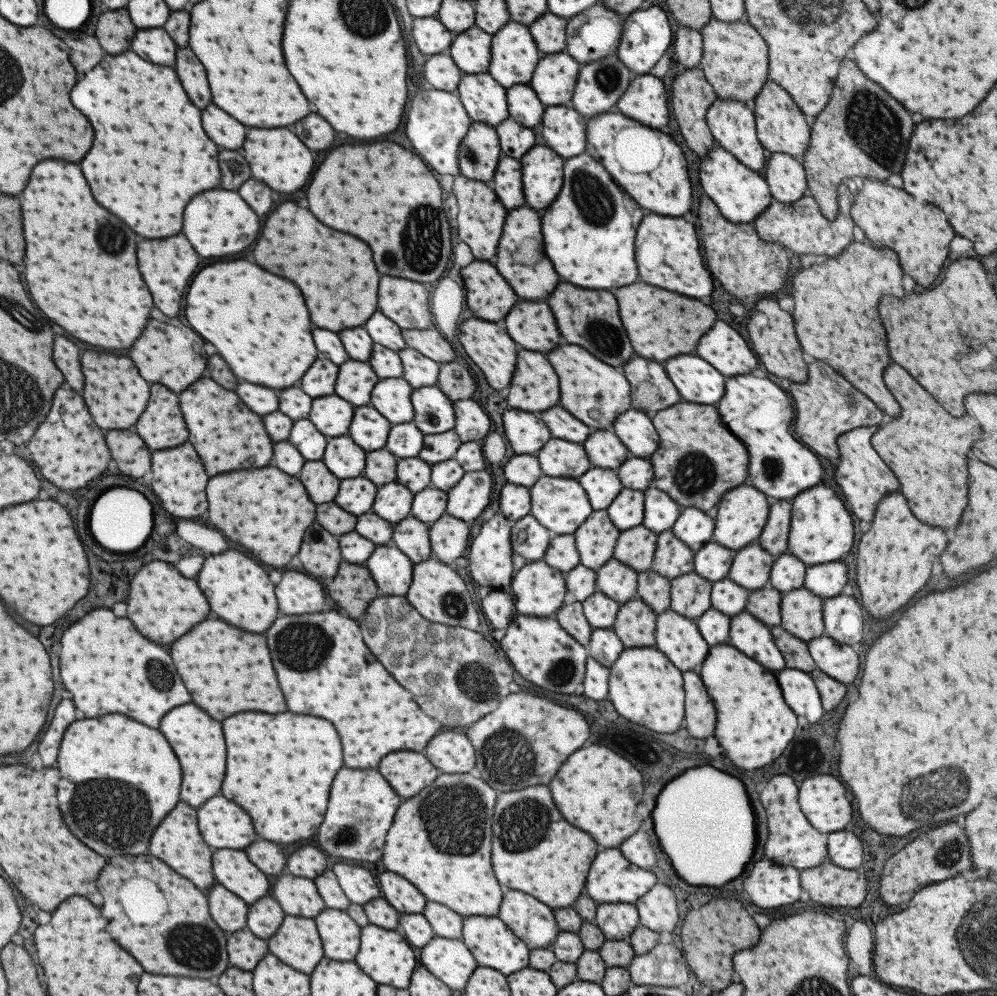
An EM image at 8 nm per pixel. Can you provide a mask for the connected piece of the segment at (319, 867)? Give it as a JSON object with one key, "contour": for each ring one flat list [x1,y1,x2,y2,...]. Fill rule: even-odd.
{"contour":[[303,846,289,854,285,868,293,876,314,880,326,870,325,864,327,860,319,850,315,850,313,846]]}

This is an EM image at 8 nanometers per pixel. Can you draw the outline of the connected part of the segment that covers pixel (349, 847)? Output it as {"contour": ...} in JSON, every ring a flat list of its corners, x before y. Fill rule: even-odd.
{"contour":[[341,768,331,782,325,818,317,828,317,844,331,856,375,862,381,856,383,838,399,802,377,770]]}

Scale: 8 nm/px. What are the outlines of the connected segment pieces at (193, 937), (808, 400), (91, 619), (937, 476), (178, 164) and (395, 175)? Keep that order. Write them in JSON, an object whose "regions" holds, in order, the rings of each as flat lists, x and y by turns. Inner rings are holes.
{"regions":[[[115,856,115,858,109,858,105,862,105,866,101,868,101,874,97,878,97,890,101,892,103,896,103,906,101,906,101,914,105,914,105,918,109,920,107,922,107,930,111,934,111,938,123,948,127,950,141,966,145,972,149,974,169,974,169,976,187,976,187,978,211,978,211,976,219,976,227,966,227,956,225,956,225,933,221,931,213,920,209,918,207,914,207,898,201,890,197,890,189,880,181,878,179,874,175,874,169,866,165,866,161,860,153,858,153,856],[127,878,139,878,139,880,149,880,157,890,159,894,163,896,163,904,155,900,153,906,157,906,155,910,145,910,141,914,141,918,145,916,159,916,157,922,153,924,131,924,129,922,129,916,125,912,125,906,121,904,121,898,119,898,119,888,127,882]],[[813,360,809,364,809,376,805,382,791,384,789,394,795,404,795,432,801,442,812,451,835,462,837,454,836,438,859,426,873,426,877,424,883,414,875,410,869,398,853,389,838,372,833,372,825,362]],[[103,608,85,614,81,620,77,620,63,632,59,644,59,674,65,690,71,692,75,708,83,712,83,718,119,712,149,728,157,728,165,712,169,712,173,706,187,704,191,700,175,672,169,654,157,644,145,640,127,618,115,618,109,610]],[[893,362,883,370,882,379,887,390,895,396,897,404,901,406,901,416,891,420,885,428,879,428,873,433,871,448,877,450,881,460,895,474,899,482,899,492,905,496,909,508,913,510,913,516,919,522,925,522,929,526,953,530,961,519,961,513,968,506,965,458,967,458,967,452,973,447,973,443,981,436,981,427,974,418,969,418,969,416,961,416,961,418,949,416,925,390,921,390,921,386,917,386,917,382,901,366]],[[123,52,123,54,117,54,117,56,105,54,97,66,93,66,89,72,85,72,77,80,77,84,73,86,73,90,69,94,69,100,81,114,85,114,85,118,89,120,89,124,93,126,93,132,95,132,93,144,91,144,89,152,85,154,85,158,79,162,79,166,81,166,81,172,85,176,87,186,91,188,91,194,97,200,97,204,101,204,111,214,117,214,117,218,121,218,133,232,137,232,137,234,141,234,145,238,167,238,167,236,177,234,181,230,181,212,183,212,185,204,191,200,191,196,195,196,195,194,199,194,203,190,211,190,211,188,217,186,219,168,217,168,217,146,213,142,209,142,209,138,203,134,201,122,199,122,199,110,185,96,175,72,171,68,167,68,167,66,155,66,151,62,145,62,133,52]],[[379,142,373,146,339,146,317,166,305,190,309,212,329,228,361,238,373,252,377,272,407,278,413,282,433,282,441,278,449,262,449,226,441,208,441,192,431,170,409,150]]]}

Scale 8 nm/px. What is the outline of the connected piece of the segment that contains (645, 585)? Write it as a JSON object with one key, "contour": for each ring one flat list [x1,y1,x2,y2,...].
{"contour":[[653,569,638,573,635,597,643,601,655,614,669,609,669,591,670,579,659,576]]}

